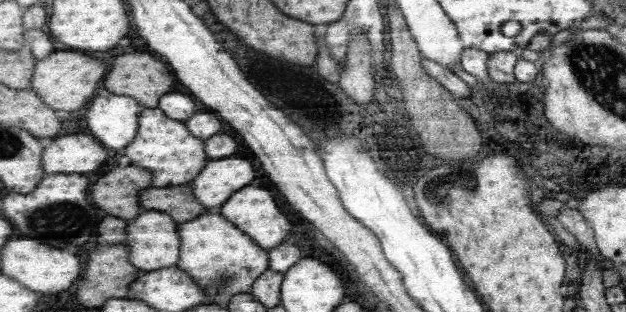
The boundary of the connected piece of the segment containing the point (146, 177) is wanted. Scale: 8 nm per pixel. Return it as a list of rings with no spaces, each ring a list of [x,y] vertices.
[[[117,167],[113,171],[109,171],[107,175],[103,175],[99,181],[93,185],[93,193],[91,193],[91,199],[93,203],[101,205],[101,209],[105,209],[105,213],[113,215],[113,217],[121,217],[121,219],[135,219],[143,209],[139,205],[139,199],[137,195],[140,195],[141,189],[147,189],[151,187],[151,177],[153,173],[147,171],[147,169],[141,169],[141,167]]]

